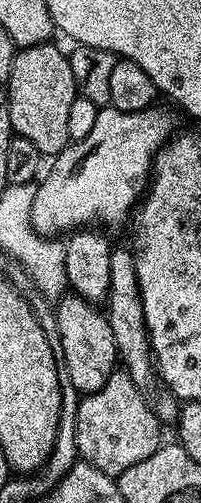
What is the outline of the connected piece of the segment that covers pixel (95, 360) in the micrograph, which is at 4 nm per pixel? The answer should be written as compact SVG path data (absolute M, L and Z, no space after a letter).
M76 295L62 296L56 302L55 312L61 340L59 361L63 372L71 379L71 387L75 387L81 395L99 391L99 387L107 383L107 379L119 363L111 327L104 312L101 312L96 304Z

